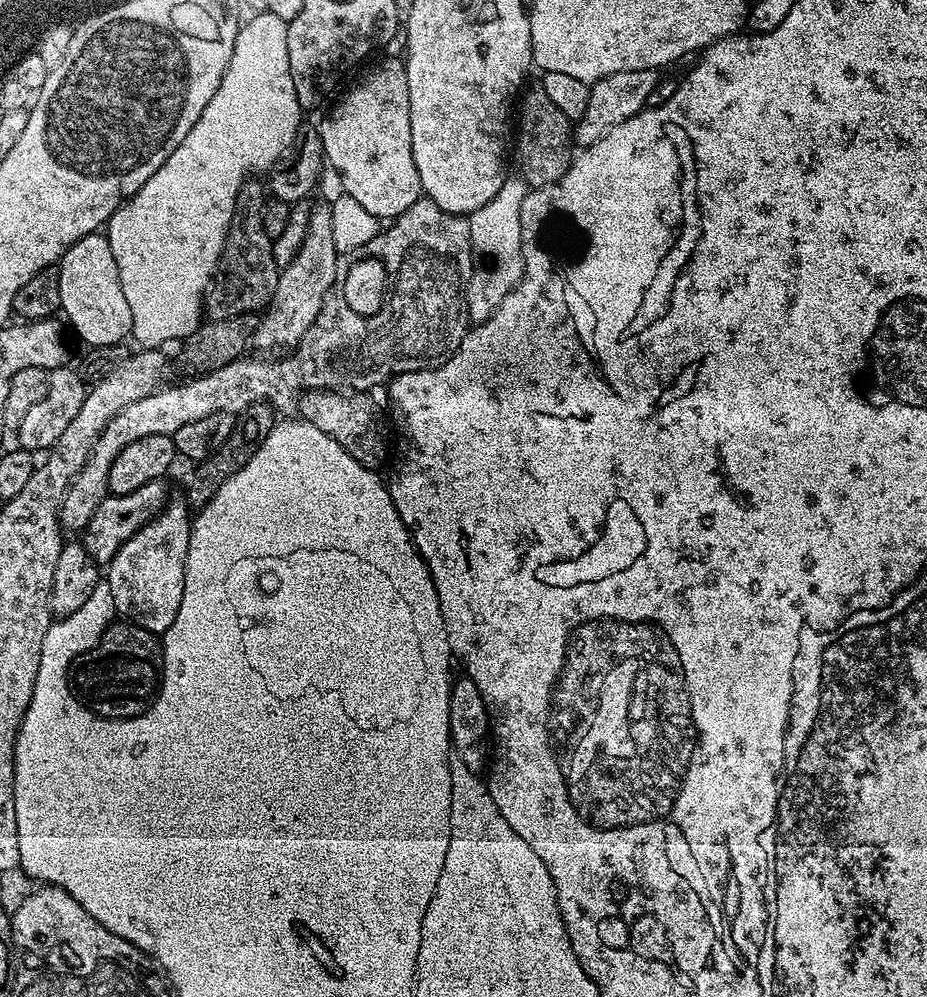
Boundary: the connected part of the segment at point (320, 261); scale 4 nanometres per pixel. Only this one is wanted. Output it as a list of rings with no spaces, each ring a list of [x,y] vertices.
[[[313,207],[302,244],[290,264],[280,268],[274,298],[268,303],[262,319],[256,325],[255,347],[292,350],[312,329],[312,323],[320,313],[324,295],[328,293],[336,277],[338,253],[334,246],[334,229],[330,227],[331,217],[331,207]]]

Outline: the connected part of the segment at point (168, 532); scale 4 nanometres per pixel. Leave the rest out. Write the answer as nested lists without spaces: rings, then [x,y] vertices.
[[[169,499],[164,507],[120,547],[106,565],[106,582],[114,598],[116,616],[153,634],[163,634],[178,614],[184,589],[184,563],[192,537],[193,517],[183,499]]]

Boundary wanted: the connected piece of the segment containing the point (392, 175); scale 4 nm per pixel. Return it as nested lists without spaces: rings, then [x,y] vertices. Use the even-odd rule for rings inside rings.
[[[384,60],[376,64],[331,110],[328,117],[318,124],[320,141],[324,147],[325,161],[340,175],[343,195],[354,198],[365,210],[370,210],[377,220],[391,221],[400,216],[416,200],[421,199],[420,179],[412,157],[410,142],[410,102],[404,60]]]

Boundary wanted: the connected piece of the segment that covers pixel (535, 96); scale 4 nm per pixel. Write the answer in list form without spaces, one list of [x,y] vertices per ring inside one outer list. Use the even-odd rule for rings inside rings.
[[[542,86],[529,87],[519,97],[520,121],[514,124],[514,152],[520,155],[520,168],[523,179],[532,186],[553,184],[566,174],[574,159],[574,138],[570,118],[550,102]]]

